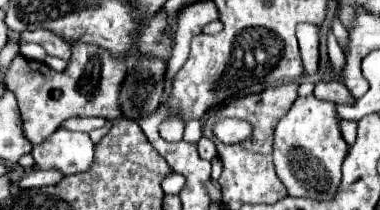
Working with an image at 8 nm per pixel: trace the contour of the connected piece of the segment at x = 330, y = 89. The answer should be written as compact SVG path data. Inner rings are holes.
M321 81L316 83L316 86L314 86L314 96L339 104L353 104L355 100L348 89L343 84L336 81Z

